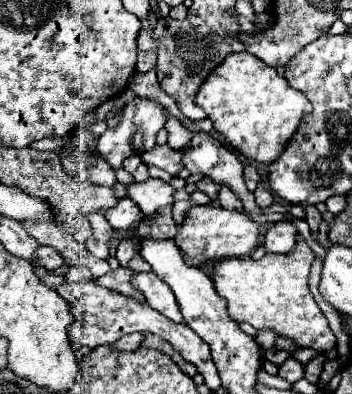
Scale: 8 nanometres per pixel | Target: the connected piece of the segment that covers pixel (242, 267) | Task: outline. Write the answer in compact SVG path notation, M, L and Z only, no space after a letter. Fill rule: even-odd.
M298 237L292 253L286 255L266 253L260 261L254 261L252 257L216 261L212 283L218 295L228 301L228 311L234 321L250 323L254 329L270 329L278 337L292 339L296 347L326 353L336 347L336 337L308 289L312 261L314 253L304 243L304 239Z

